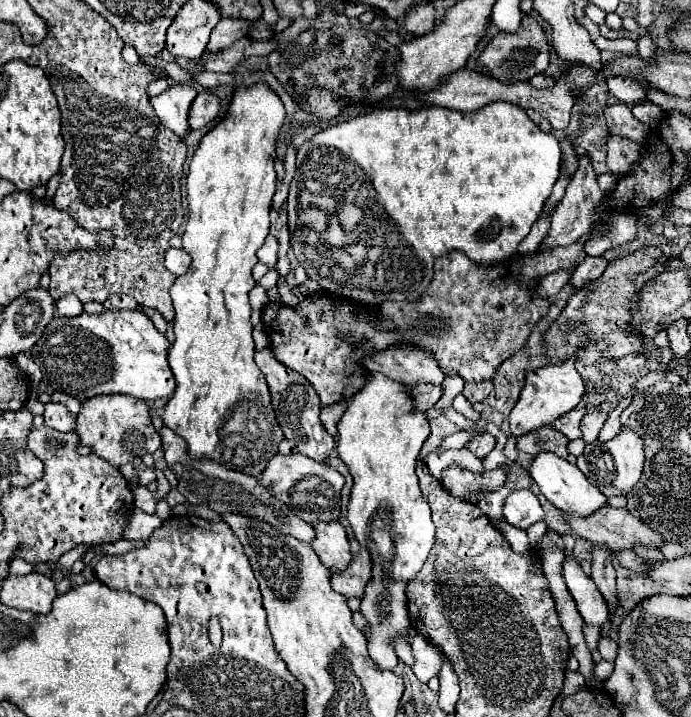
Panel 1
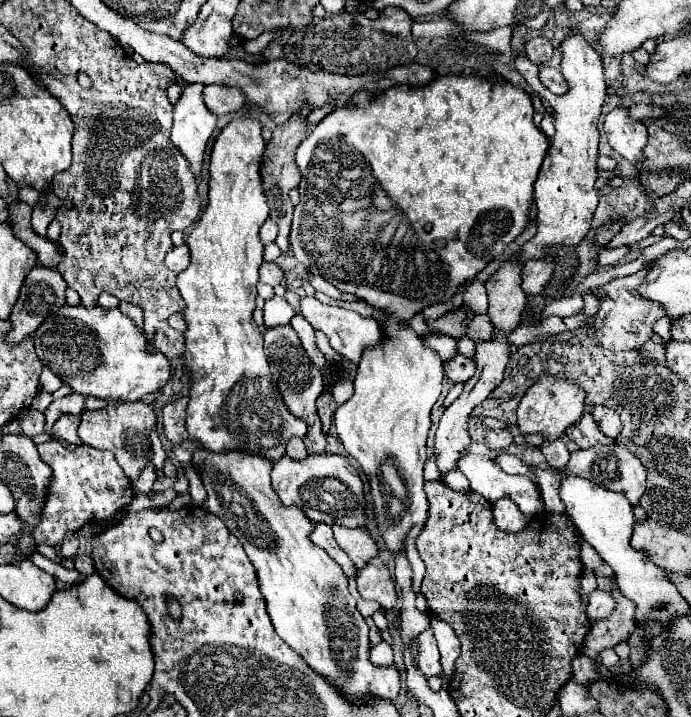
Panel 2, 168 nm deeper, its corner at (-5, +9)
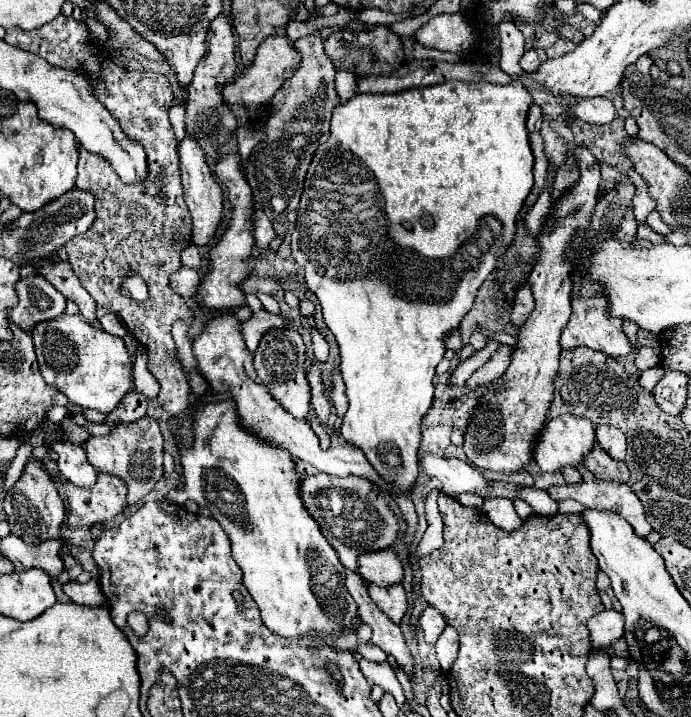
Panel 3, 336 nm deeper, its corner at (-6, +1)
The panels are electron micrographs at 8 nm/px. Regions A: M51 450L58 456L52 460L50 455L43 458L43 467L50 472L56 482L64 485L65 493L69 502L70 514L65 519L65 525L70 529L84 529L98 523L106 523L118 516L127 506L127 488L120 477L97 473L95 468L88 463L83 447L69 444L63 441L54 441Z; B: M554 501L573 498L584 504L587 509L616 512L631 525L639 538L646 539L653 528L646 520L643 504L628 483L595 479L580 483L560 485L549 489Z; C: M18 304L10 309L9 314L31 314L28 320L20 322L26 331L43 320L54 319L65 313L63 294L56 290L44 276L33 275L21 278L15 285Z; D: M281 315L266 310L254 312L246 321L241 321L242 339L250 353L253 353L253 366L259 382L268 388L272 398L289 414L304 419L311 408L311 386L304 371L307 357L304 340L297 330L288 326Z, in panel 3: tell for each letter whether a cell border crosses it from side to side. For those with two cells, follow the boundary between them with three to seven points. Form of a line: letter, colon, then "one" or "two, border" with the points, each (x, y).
A: two, border (55, 461), (60, 474), (81, 488), (87, 488), (93, 484), (99, 473)
B: one
C: one
D: two, border (286, 327), (272, 327), (267, 330), (261, 336), (253, 352)

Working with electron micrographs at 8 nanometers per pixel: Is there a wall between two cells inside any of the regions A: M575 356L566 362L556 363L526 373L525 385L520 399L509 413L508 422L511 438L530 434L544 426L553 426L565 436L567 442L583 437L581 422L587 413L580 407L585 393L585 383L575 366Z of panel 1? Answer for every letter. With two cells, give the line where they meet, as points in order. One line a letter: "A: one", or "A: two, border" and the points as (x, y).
A: two, border (578, 406), (560, 416), (553, 425)

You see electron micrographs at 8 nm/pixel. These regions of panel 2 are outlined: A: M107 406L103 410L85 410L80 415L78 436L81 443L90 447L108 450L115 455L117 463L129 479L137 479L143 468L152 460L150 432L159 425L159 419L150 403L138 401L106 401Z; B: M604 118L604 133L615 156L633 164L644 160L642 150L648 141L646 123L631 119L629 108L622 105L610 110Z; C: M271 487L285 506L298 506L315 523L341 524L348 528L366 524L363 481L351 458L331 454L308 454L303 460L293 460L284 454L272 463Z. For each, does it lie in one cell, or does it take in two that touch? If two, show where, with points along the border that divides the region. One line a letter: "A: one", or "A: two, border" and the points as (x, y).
A: one
B: one
C: one

